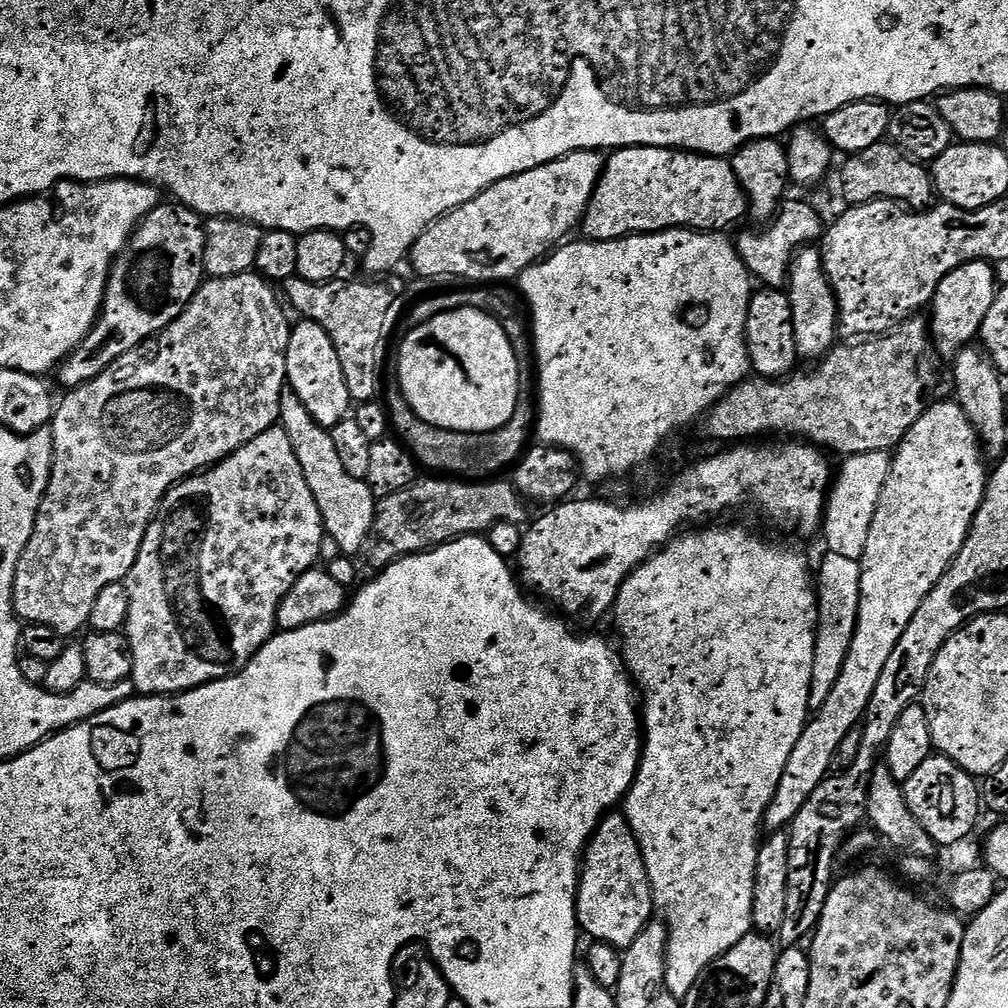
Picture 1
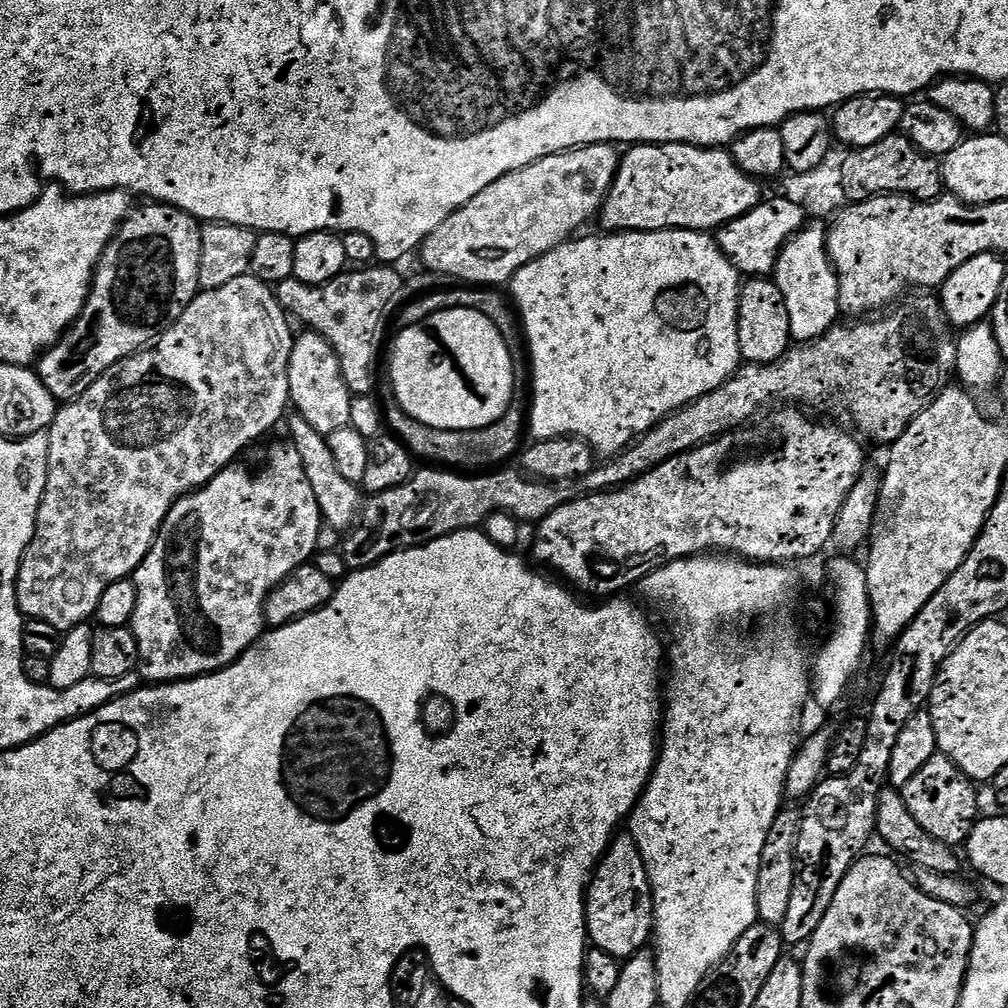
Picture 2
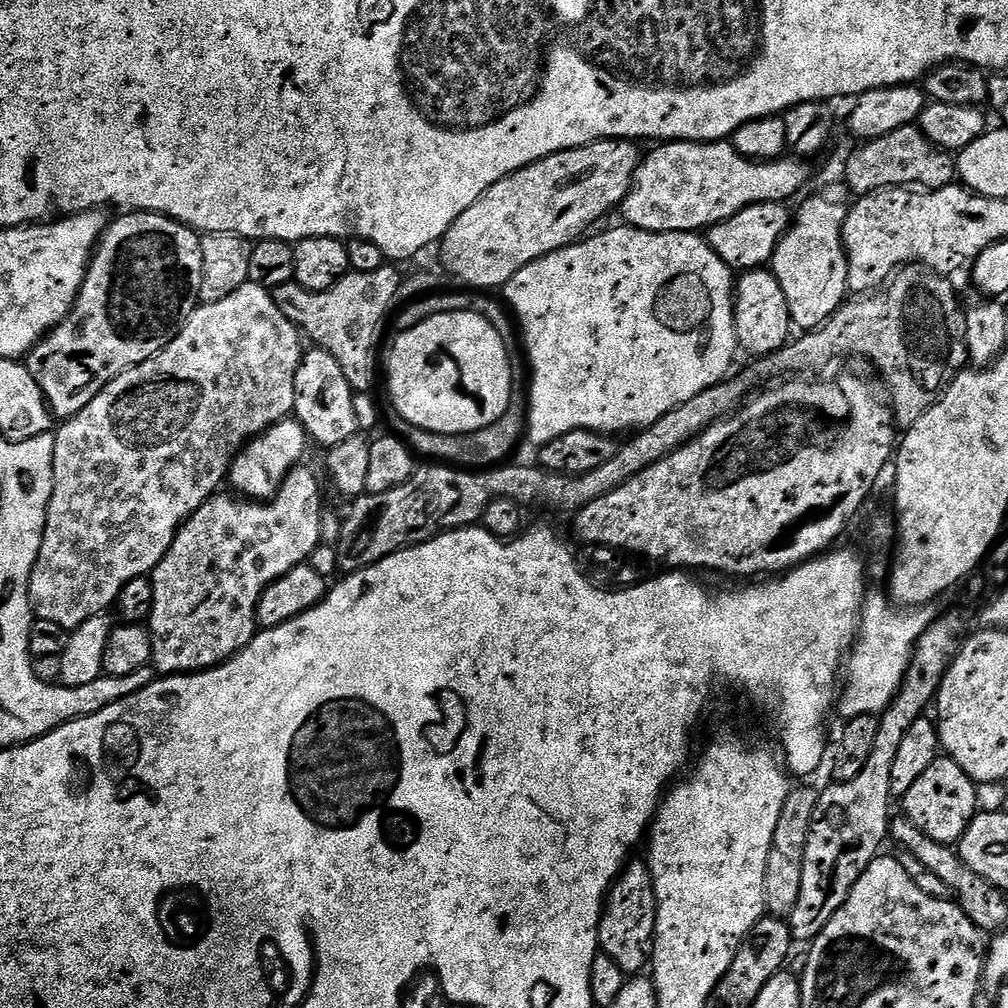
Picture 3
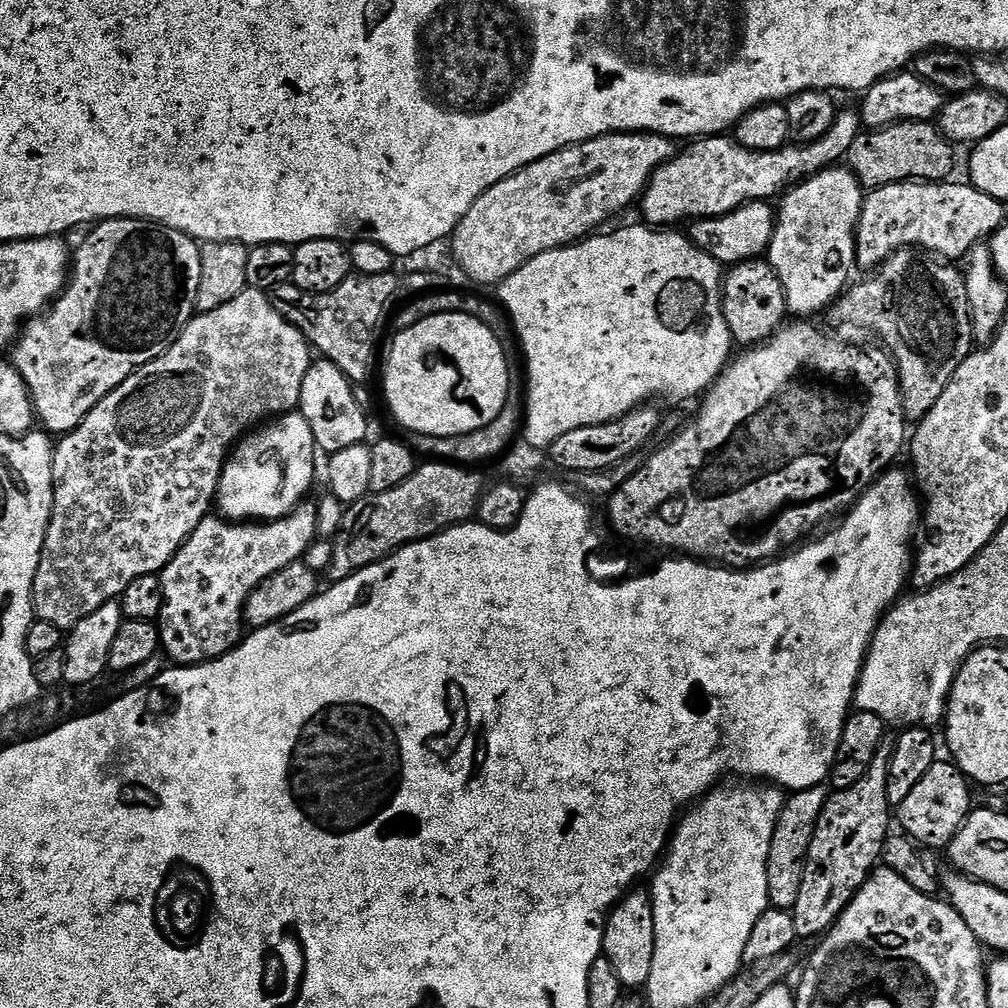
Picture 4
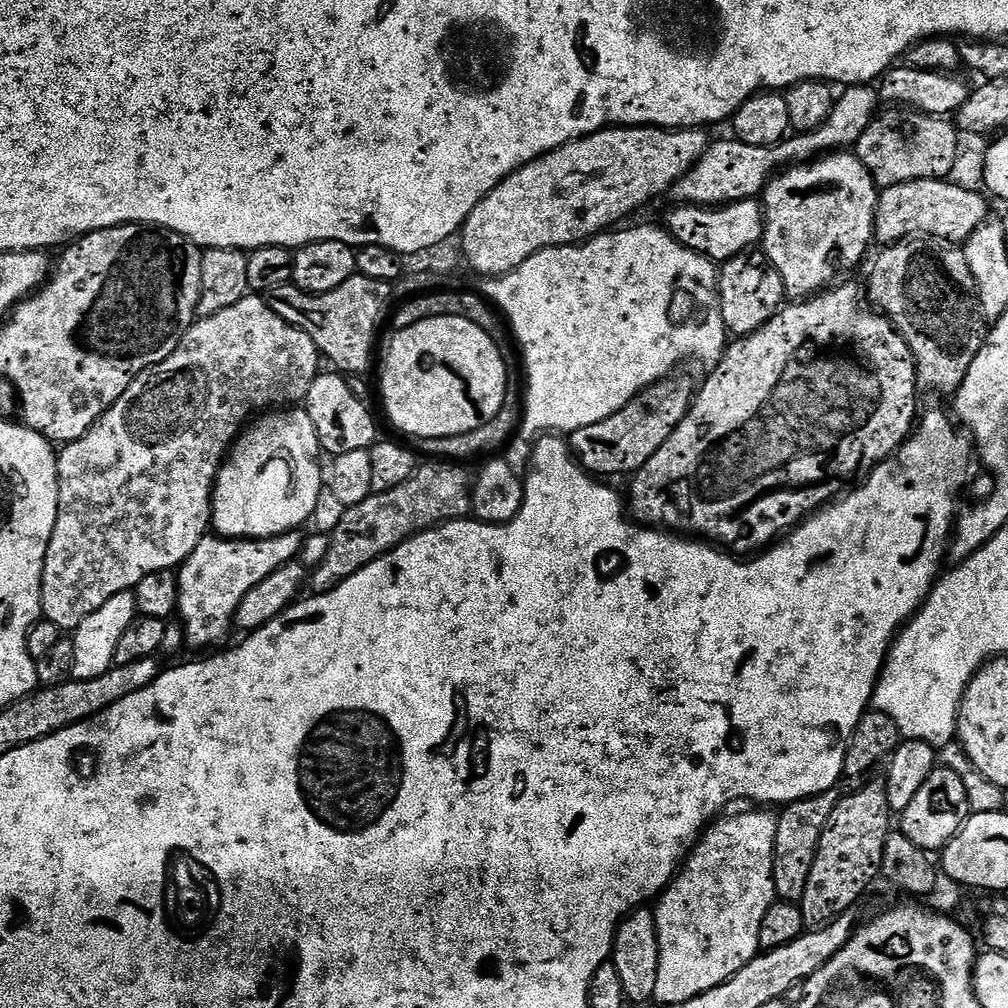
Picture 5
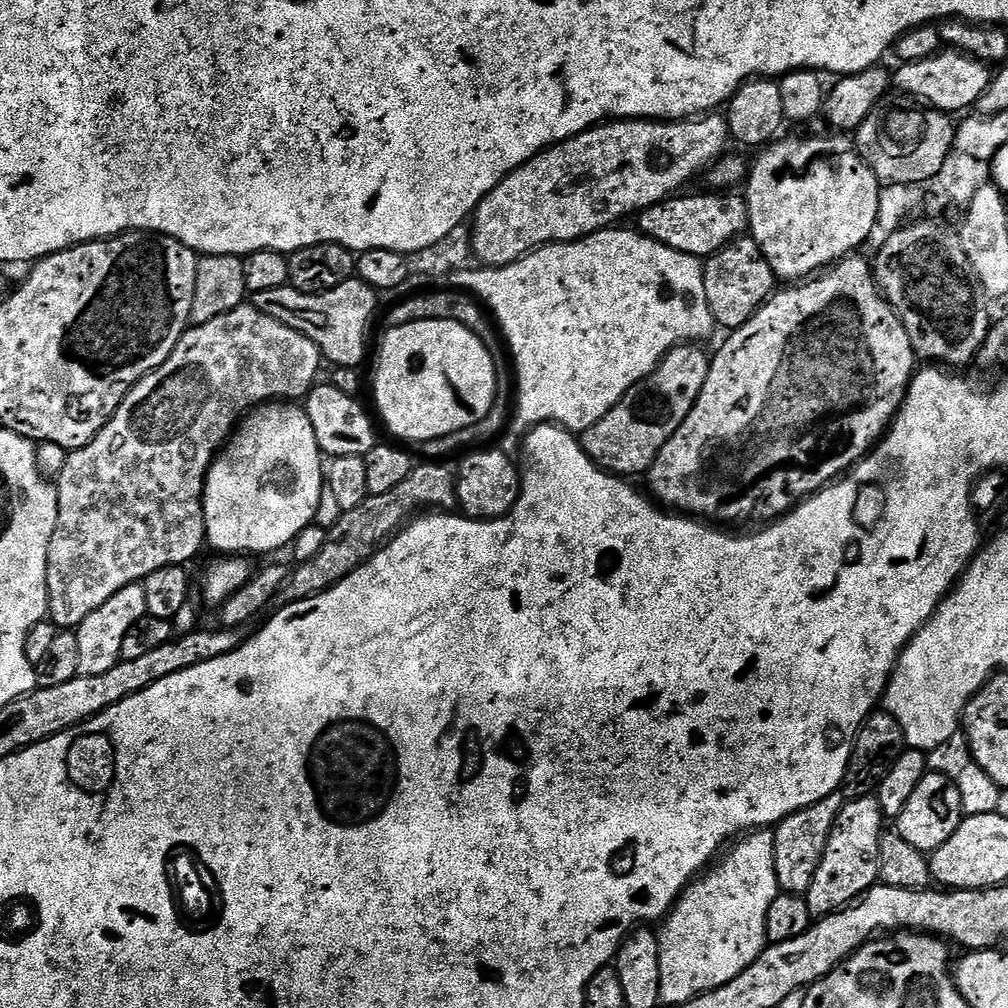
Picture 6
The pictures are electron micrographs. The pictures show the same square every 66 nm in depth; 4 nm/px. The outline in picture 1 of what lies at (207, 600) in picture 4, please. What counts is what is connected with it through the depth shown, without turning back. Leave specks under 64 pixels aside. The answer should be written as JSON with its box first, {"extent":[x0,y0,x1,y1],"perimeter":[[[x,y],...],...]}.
{"extent":[122,426,325,696],"perimeter":[[[279,426],[258,434],[248,444],[243,444],[211,468],[172,485],[146,530],[146,538],[142,538],[138,558],[127,580],[123,581],[128,591],[128,617],[122,631],[130,642],[134,658],[130,677],[133,689],[142,696],[174,696],[178,692],[189,692],[191,688],[200,688],[204,684],[224,680],[227,676],[241,672],[256,657],[257,650],[272,639],[277,631],[278,606],[290,586],[294,586],[302,574],[317,567],[325,534],[324,519],[318,510],[318,502],[314,502],[314,494],[310,494],[310,486],[306,486],[306,474],[302,474],[298,454],[294,454],[294,446],[290,446],[290,434],[286,434],[286,430]]]}

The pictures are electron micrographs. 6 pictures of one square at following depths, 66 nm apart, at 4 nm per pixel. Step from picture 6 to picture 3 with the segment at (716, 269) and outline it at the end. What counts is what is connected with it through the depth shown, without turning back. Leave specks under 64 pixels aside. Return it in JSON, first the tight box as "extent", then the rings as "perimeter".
{"extent":[732,267,794,358],"perimeter":[[[767,267],[739,273],[734,284],[732,313],[736,327],[736,342],[743,355],[745,352],[748,356],[756,356],[752,358],[773,356],[789,343],[793,335],[794,325],[790,318],[790,306],[786,306],[786,294],[782,294],[778,278]]]}

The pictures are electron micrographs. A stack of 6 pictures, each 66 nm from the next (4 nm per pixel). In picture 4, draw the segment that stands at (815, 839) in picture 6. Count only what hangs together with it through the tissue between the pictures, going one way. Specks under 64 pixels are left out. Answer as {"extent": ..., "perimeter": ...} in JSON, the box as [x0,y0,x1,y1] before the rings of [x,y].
{"extent":[766,784,829,910],"perimeter":[[[824,784],[791,793],[785,799],[774,826],[774,838],[770,842],[770,858],[766,862],[766,882],[768,883],[768,902],[773,908],[791,910],[798,902],[798,893],[802,891],[804,863],[808,860],[810,842],[818,826],[818,818],[826,806],[829,789]]]}

